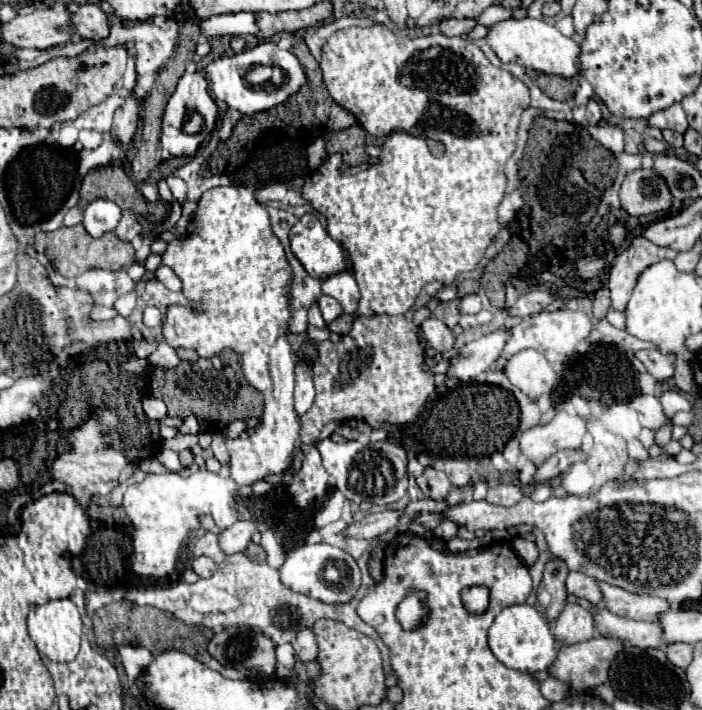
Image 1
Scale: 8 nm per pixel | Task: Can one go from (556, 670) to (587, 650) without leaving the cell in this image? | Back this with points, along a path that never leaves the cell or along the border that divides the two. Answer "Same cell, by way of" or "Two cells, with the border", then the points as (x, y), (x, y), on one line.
Same cell, by way of (570, 654)

